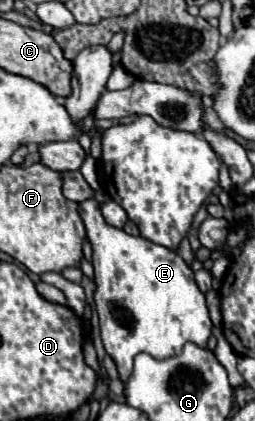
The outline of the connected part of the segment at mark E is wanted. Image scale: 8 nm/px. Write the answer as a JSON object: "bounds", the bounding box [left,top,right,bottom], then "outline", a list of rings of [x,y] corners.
{"bounds":[79,198,213,382],"outline":[[[91,198],[79,204],[79,214],[87,228],[87,238],[93,246],[93,268],[95,268],[95,308],[99,314],[99,330],[101,340],[105,346],[105,352],[115,360],[119,378],[123,382],[129,380],[133,372],[133,358],[139,352],[147,352],[153,358],[171,358],[177,356],[185,342],[195,342],[201,348],[207,348],[207,342],[211,338],[213,322],[209,318],[207,302],[203,292],[197,288],[197,282],[193,278],[193,270],[187,266],[187,262],[175,252],[161,244],[155,244],[151,240],[145,240],[143,236],[131,236],[121,228],[109,226],[99,210],[99,204]]]}

